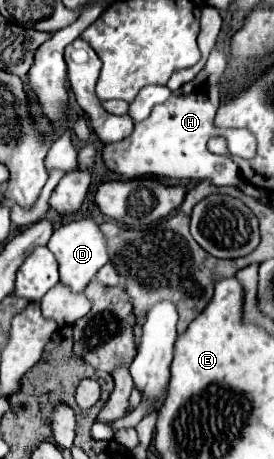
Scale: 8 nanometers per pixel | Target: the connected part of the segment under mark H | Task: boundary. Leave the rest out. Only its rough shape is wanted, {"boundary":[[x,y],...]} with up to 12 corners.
{"boundary":[[216,47],[204,69],[156,105],[130,137],[104,147],[106,167],[138,175],[240,185],[228,151],[250,159],[246,129],[216,129]]}

